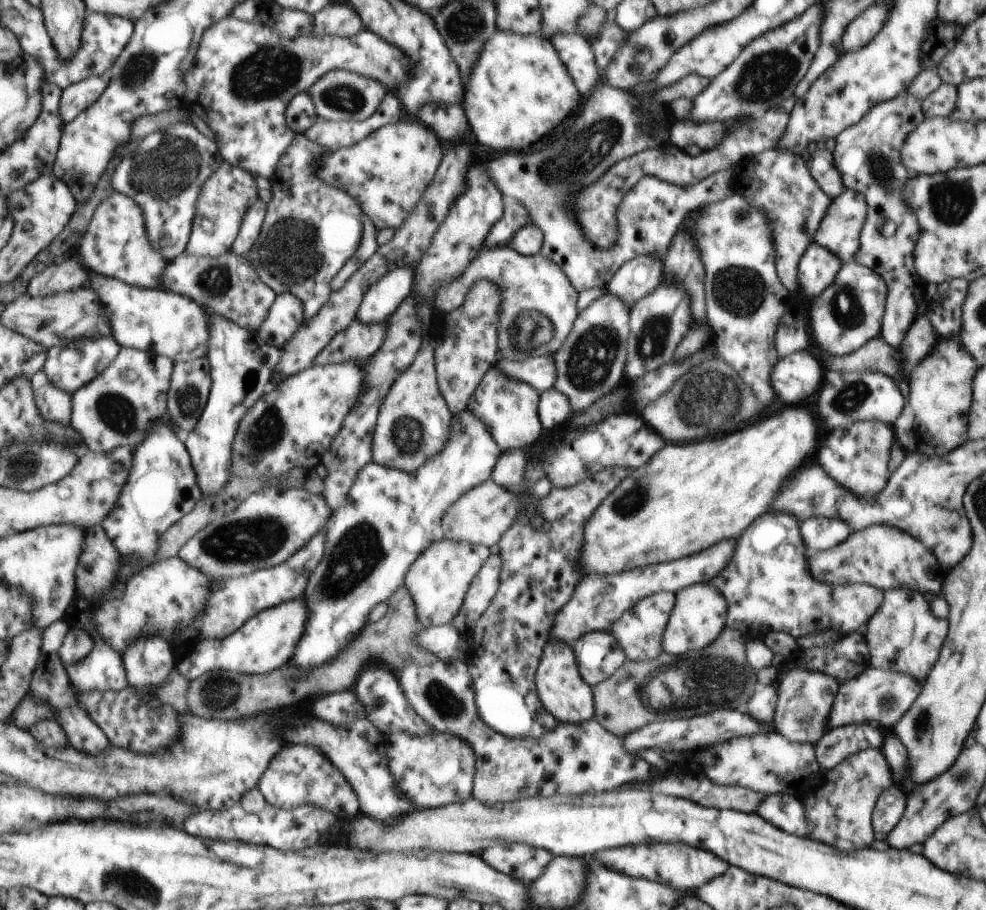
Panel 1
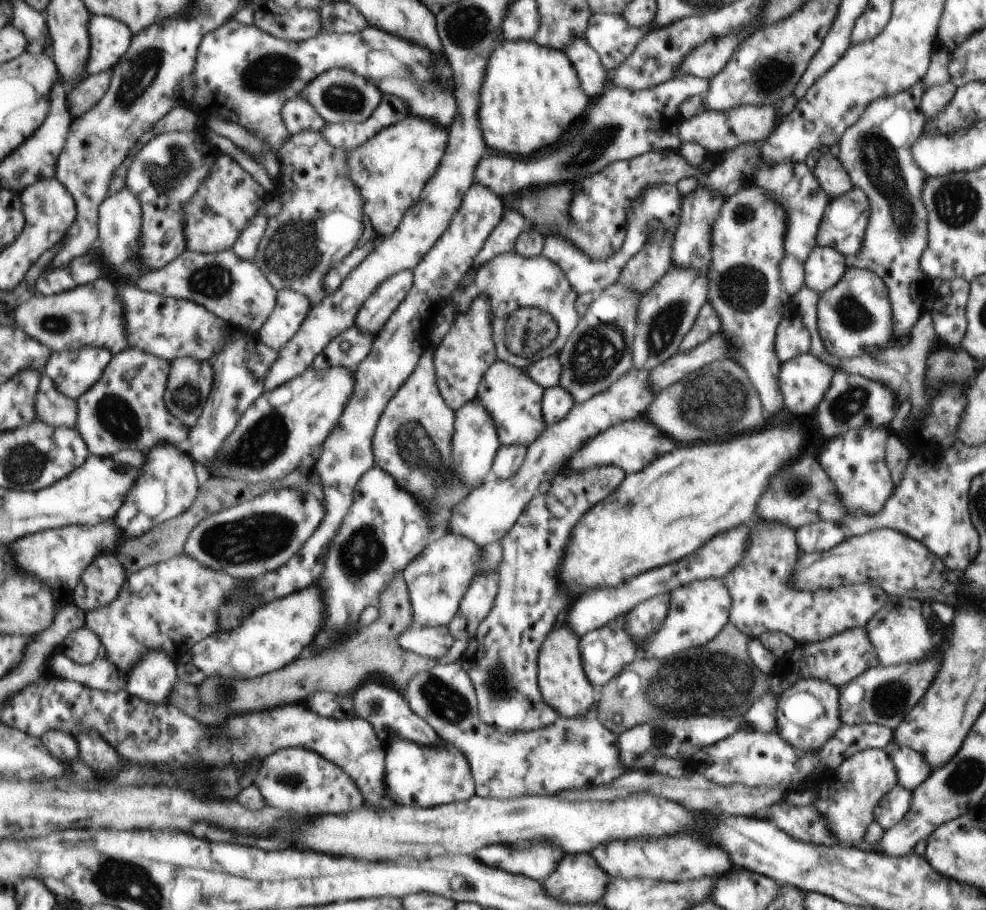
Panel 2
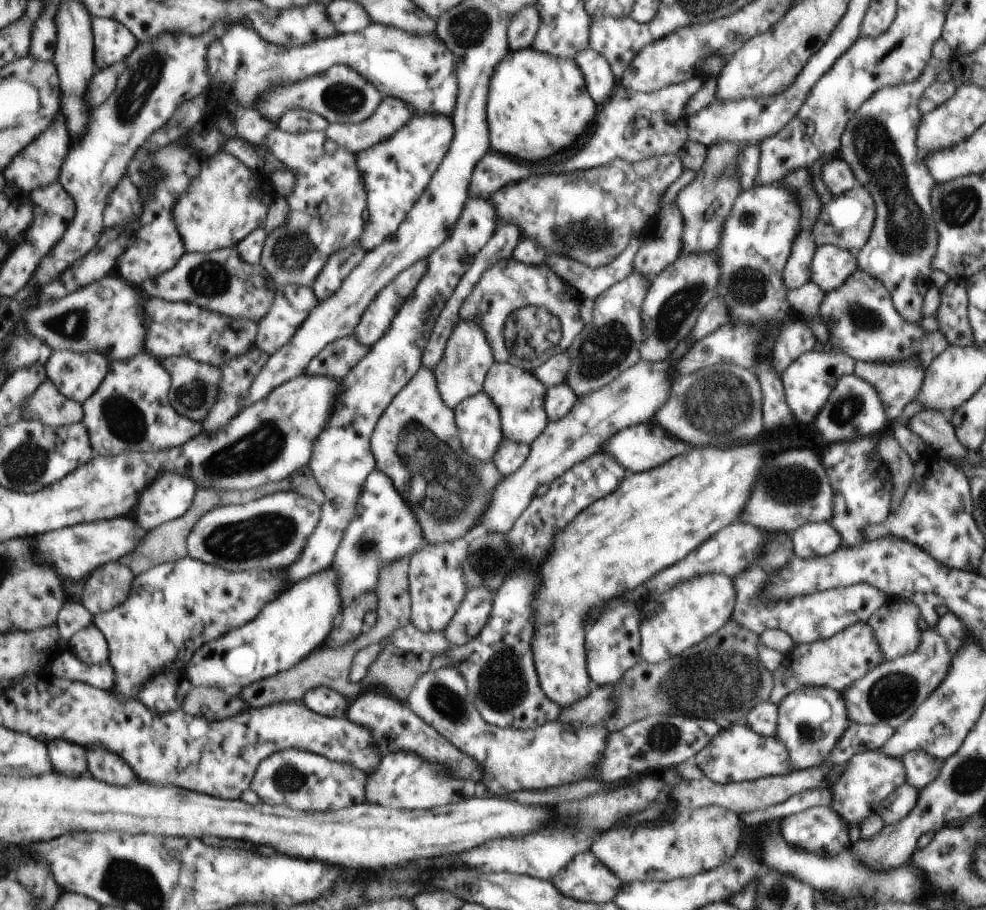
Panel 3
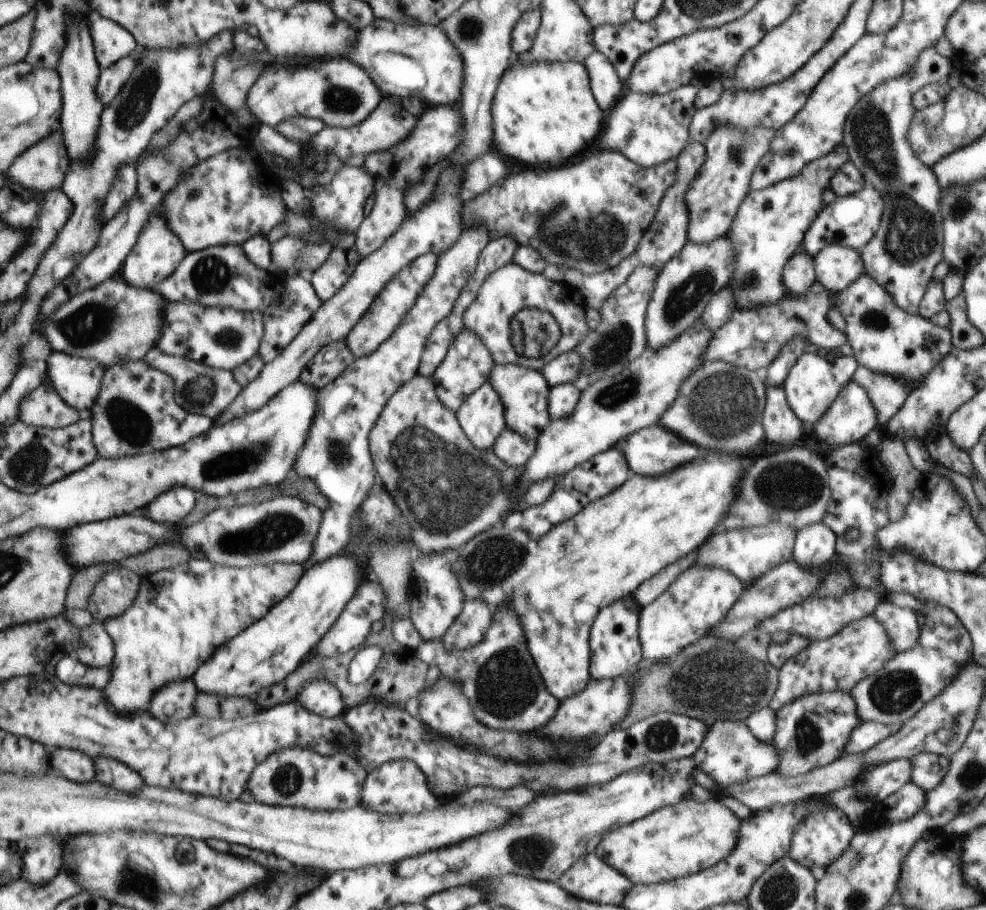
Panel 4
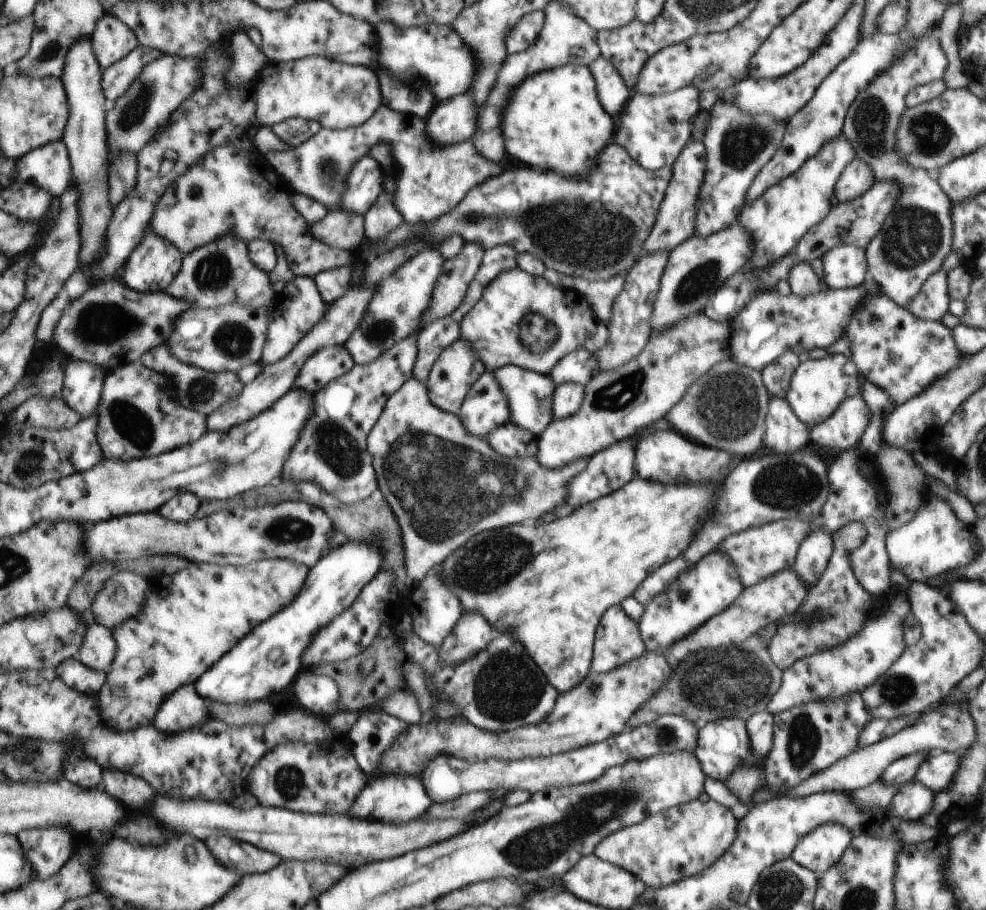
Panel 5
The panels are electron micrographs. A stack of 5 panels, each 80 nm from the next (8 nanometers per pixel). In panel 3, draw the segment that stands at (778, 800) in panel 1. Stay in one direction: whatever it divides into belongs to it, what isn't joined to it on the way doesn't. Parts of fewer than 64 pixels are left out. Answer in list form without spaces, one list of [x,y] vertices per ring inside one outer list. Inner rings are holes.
[[[827,806],[807,808],[777,820],[781,836],[797,850],[835,856],[847,849],[847,824]]]

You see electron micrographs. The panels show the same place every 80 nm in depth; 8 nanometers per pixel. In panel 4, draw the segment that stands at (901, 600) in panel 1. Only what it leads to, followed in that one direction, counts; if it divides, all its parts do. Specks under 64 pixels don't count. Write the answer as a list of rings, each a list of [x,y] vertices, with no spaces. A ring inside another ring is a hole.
[[[887,597],[879,600],[878,606],[872,613],[878,622],[886,628],[896,654],[906,651],[917,642],[921,630],[917,627],[915,614],[916,611],[892,604]]]

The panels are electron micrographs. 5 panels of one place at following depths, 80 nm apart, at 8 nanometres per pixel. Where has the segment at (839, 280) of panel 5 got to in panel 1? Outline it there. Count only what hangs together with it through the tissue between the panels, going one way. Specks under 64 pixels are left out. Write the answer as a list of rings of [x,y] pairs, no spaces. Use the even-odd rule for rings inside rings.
[[[812,242],[797,265],[798,290],[813,300],[833,282],[842,262],[832,252]]]

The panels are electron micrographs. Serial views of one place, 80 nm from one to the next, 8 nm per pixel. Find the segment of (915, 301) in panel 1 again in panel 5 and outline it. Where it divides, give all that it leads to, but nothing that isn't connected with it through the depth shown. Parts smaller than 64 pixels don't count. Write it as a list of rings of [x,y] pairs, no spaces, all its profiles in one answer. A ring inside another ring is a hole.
[[[933,28],[933,31],[915,39],[914,45],[911,45],[896,61],[893,61],[891,66],[882,70],[882,73],[879,73],[866,89],[860,90],[857,100],[845,114],[845,124],[842,126],[842,133],[854,147],[855,157],[859,157],[871,169],[874,180],[895,181],[900,184],[900,193],[892,206],[891,214],[883,221],[881,230],[867,243],[864,253],[867,273],[879,286],[879,290],[903,308],[918,293],[921,286],[929,280],[930,274],[935,273],[935,270],[941,266],[943,258],[951,250],[952,204],[946,193],[937,184],[934,175],[929,174],[926,170],[910,167],[908,163],[902,161],[894,149],[896,145],[894,132],[898,128],[898,122],[901,121],[903,112],[907,110],[906,94],[916,86],[941,79],[946,66],[947,59],[939,44],[937,28]]]

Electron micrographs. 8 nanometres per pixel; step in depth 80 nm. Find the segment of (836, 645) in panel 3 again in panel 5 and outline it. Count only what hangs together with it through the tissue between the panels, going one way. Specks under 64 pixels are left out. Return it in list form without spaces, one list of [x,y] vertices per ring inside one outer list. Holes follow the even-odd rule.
[[[897,592],[889,599],[888,608],[878,618],[869,618],[864,628],[849,641],[834,649],[818,651],[810,657],[794,662],[782,671],[779,688],[769,699],[766,711],[776,715],[794,706],[813,701],[829,701],[853,693],[861,693],[879,680],[903,654],[904,618],[910,613],[905,592]]]

